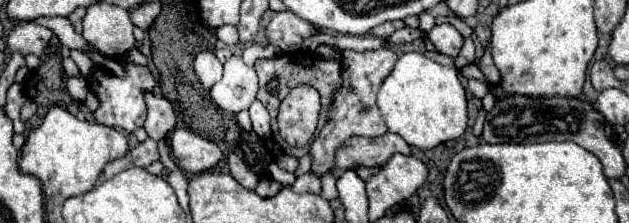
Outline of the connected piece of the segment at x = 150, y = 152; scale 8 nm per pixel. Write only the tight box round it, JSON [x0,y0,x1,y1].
[101,138,159,180]

